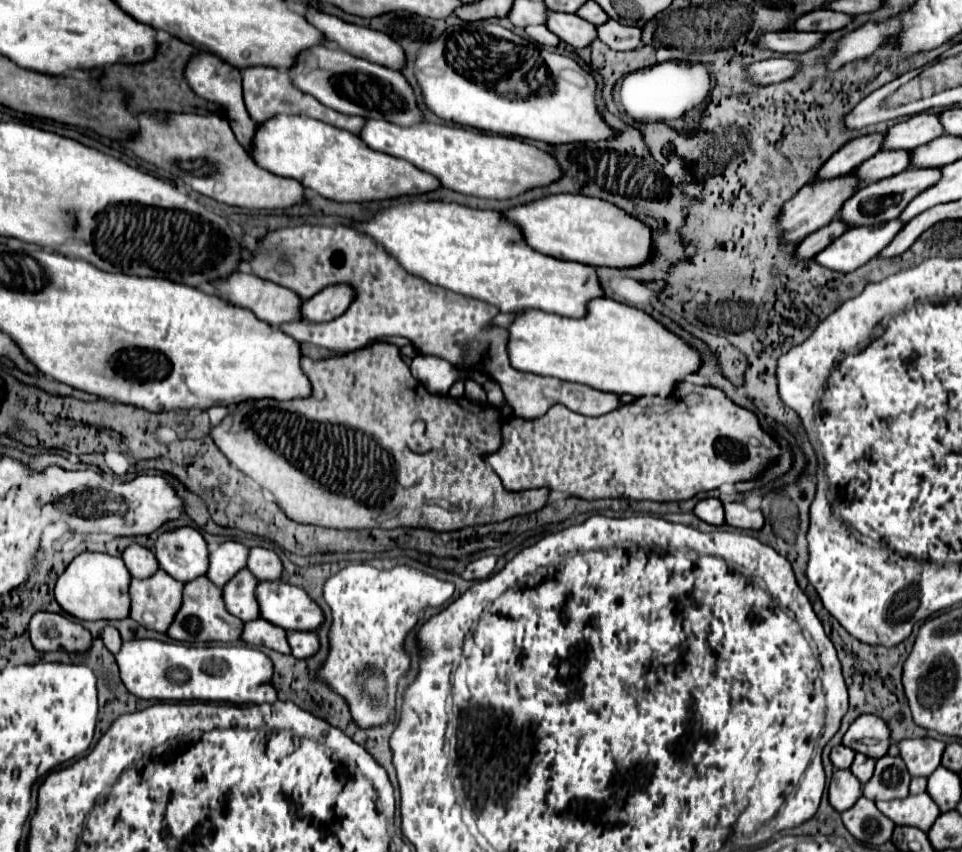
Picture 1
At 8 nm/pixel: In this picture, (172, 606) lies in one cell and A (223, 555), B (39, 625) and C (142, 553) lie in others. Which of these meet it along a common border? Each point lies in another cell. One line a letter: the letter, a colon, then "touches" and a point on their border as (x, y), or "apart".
A: apart
B: apart
C: touches (145, 577)

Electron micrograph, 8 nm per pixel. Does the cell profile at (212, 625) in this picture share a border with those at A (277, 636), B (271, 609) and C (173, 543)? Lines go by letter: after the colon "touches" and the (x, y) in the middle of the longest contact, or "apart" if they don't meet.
A: touches (241, 632)
B: apart
C: touches (194, 578)

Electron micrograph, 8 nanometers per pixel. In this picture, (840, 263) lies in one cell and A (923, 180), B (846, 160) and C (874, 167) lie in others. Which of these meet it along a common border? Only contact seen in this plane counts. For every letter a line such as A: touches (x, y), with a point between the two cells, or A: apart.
A: touches (872, 225)
B: apart
C: apart

